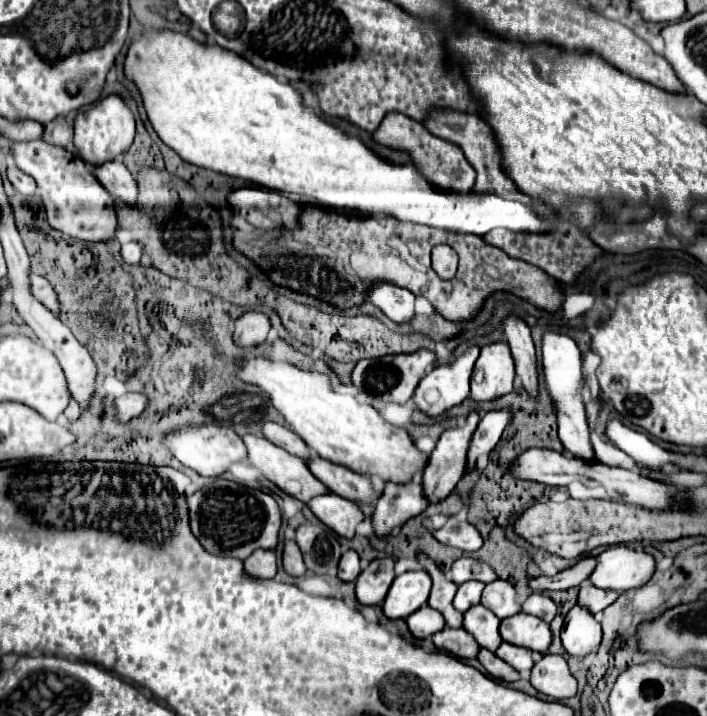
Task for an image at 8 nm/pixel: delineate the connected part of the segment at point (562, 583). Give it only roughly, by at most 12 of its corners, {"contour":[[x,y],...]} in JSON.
{"contour":[[595,558],[579,560],[555,576],[529,580],[531,592],[579,586],[595,568]]}

